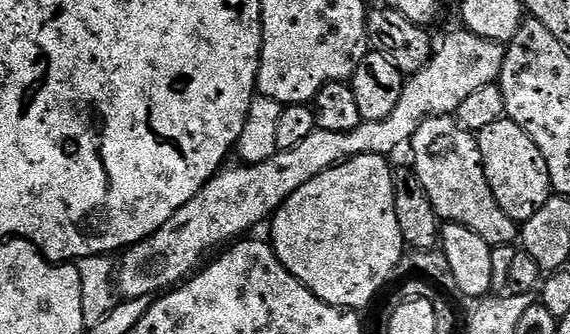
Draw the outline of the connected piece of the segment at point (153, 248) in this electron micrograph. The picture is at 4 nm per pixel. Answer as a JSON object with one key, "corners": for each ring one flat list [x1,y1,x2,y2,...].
{"corners":[[459,31,450,33,443,41,437,42,430,62,419,73,409,74,405,78,402,90,400,91,400,103,396,103,392,115,383,121,363,121,361,125,352,131,324,131,315,129,308,139,296,143,296,147,283,149,272,155,272,159,264,159,259,165,239,164,239,169,223,168,214,174,214,178,208,182,201,191,197,193,164,227,160,227,150,237,146,237,139,245,131,245,129,249,121,254,122,262,119,260,116,265,116,289,123,298,149,297,169,291,185,282,199,268,198,260,205,255,209,249,217,245,225,246,235,239,241,238,253,225,258,225,262,220,273,218,278,208,293,195,304,187,316,175,320,175,325,169,331,169,333,165,343,165,360,155,380,155,389,158,398,148,409,146,410,140,416,135,420,123,424,123,430,117,445,117,457,114,460,103,476,91,476,87,495,84,498,76,502,74,505,48,497,41,489,41,475,33]]}

